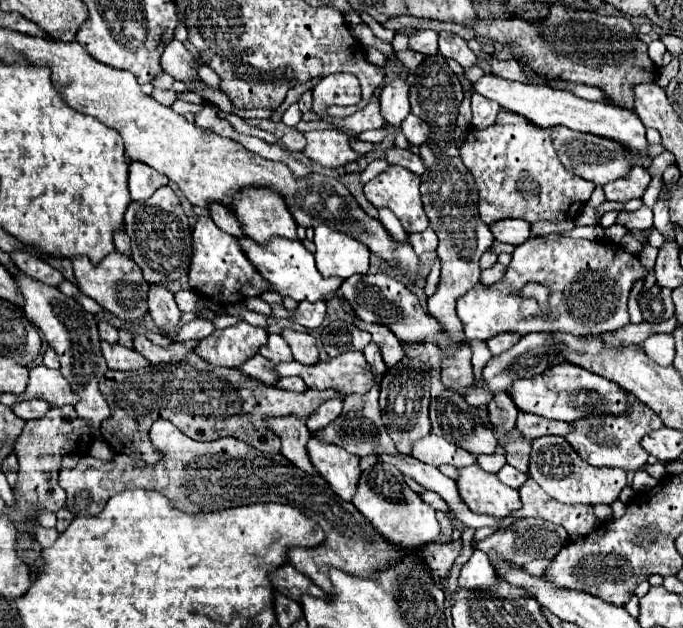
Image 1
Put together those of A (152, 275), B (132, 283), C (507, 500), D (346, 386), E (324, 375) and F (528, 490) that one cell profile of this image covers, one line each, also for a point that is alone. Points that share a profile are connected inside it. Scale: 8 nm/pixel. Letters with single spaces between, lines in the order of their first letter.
A
B
C
D E
F

